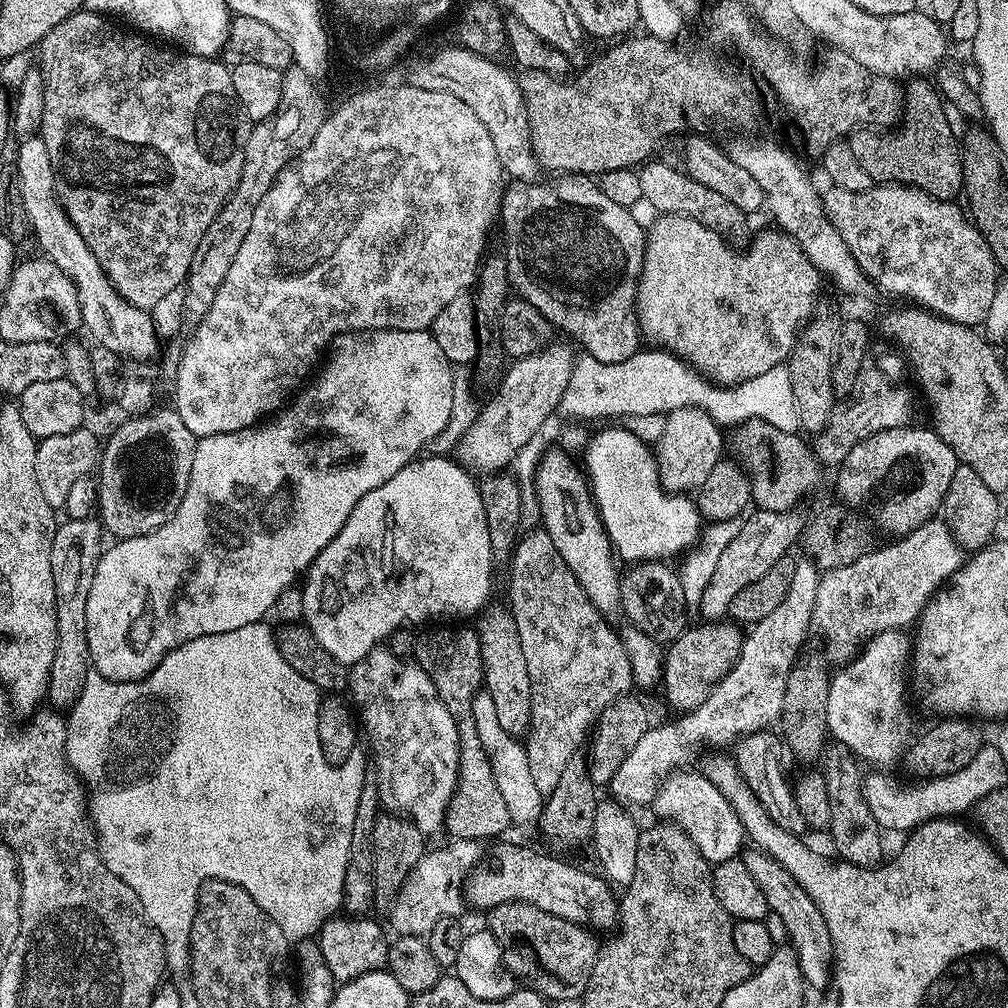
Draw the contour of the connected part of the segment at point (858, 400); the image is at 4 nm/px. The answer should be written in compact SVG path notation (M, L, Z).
M872 360L864 361L858 370L855 390L851 396L837 403L832 410L827 429L819 433L812 442L815 455L825 467L839 467L850 450L860 441L888 429L902 428L909 425L908 402L905 394L879 369Z

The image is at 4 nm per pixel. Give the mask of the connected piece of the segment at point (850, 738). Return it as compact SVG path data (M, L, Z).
M904 630L878 632L865 644L868 645L864 649L861 647L837 676L835 673L831 677L826 706L828 734L865 765L899 765L914 739L912 712L908 709L908 684L904 681L914 644Z

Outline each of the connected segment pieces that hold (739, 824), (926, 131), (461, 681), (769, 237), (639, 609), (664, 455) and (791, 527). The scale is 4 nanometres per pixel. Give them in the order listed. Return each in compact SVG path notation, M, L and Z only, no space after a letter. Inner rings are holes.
M685 771L675 778L669 779L656 793L654 809L661 821L677 824L680 829L698 846L702 858L715 866L727 860L737 859L746 844L743 822L734 812L734 806L704 775ZM677 779L677 780L676 780ZM741 847L741 848L740 848Z
M916 78L909 83L912 85L907 85L904 94L906 119L896 130L900 132L877 134L872 130L857 130L852 133L850 143L854 158L858 158L862 170L866 170L876 184L907 184L939 200L955 201L964 187L962 144L952 133L952 124L944 113L946 108L937 89L928 82Z
M440 628L437 632L421 635L416 641L415 663L429 675L434 689L450 710L450 718L458 726L460 743L460 773L456 783L456 792L448 804L448 813L444 819L449 837L457 840L479 840L488 842L491 836L500 836L510 828L512 819L510 810L498 790L494 780L494 770L478 736L478 726L474 724L474 700L484 683L484 667L480 653L480 634L472 628Z
M663 214L655 217L652 228L647 229L646 243L644 246L644 269L640 275L640 285L636 291L636 318L640 322L641 333L653 340L653 345L659 346L663 351L672 353L679 360L683 360L689 368L694 368L714 384L731 386L741 384L747 380L758 378L758 374L766 374L766 370L774 370L774 366L785 363L788 357L796 349L796 341L800 338L800 333L804 331L805 324L812 319L817 311L816 299L820 296L820 280L822 273L806 258L806 254L800 249L794 238L790 238L785 232L771 230L772 232L760 232L756 237L751 237L752 245L748 248L748 253L735 252L733 245L727 240L723 240L718 234L714 234L702 222L694 222L694 218L685 216L666 216Z
M652 561L650 563L642 563L635 565L628 573L623 577L620 592L621 597L624 599L622 604L622 610L625 611L630 618L631 624L637 631L642 631L648 636L655 637L658 633L662 632L662 636L666 642L671 642L684 632L684 629L688 626L686 616L690 611L690 605L685 600L684 590L682 588L679 573L673 568L670 569L667 563L661 561Z
M683 408L667 413L666 430L663 431L661 440L654 445L656 461L660 467L660 481L667 492L692 494L700 489L706 482L706 478L710 478L710 470L718 466L718 462L726 452L726 436L720 432L723 432L721 425L700 408Z
M756 510L743 521L744 524L738 538L734 538L726 550L722 550L718 566L715 567L709 585L702 594L698 611L704 615L701 617L705 621L723 621L732 611L734 598L738 598L738 594L742 590L746 590L746 586L750 586L750 582L758 582L758 578L762 578L762 574L766 574L766 570L770 570L783 556L787 556L793 551L792 543L799 536L801 539L806 528L805 517L800 517L798 513L799 511L796 510L790 512Z

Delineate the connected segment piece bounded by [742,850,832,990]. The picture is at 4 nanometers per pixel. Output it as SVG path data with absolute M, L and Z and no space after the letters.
M745 851L742 856L746 870L750 870L754 882L758 882L768 903L769 913L773 917L776 915L784 923L784 928L788 931L789 938L792 939L789 940L790 946L796 951L798 966L804 975L805 985L809 989L827 989L832 982L832 939L830 938L830 926L826 926L826 918L822 910L814 906L810 894L806 894L806 890L797 882L794 874L790 874L790 870L783 868L767 852L751 851Z

